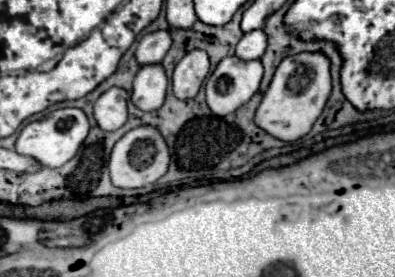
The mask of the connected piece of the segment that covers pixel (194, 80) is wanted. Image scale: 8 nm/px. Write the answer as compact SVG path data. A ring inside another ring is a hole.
M204 50L188 52L178 64L172 74L172 90L174 96L180 100L190 100L198 94L206 74L210 72L208 54Z

